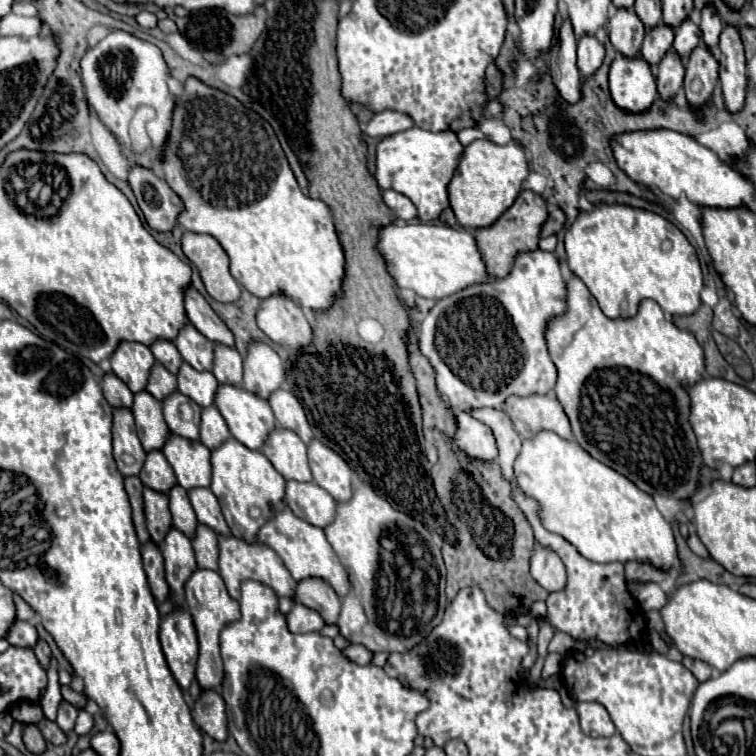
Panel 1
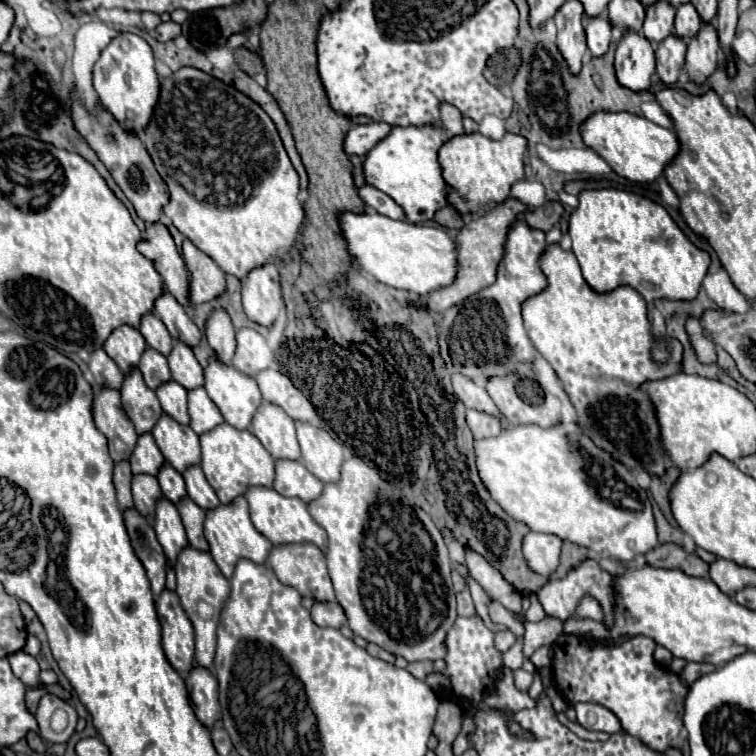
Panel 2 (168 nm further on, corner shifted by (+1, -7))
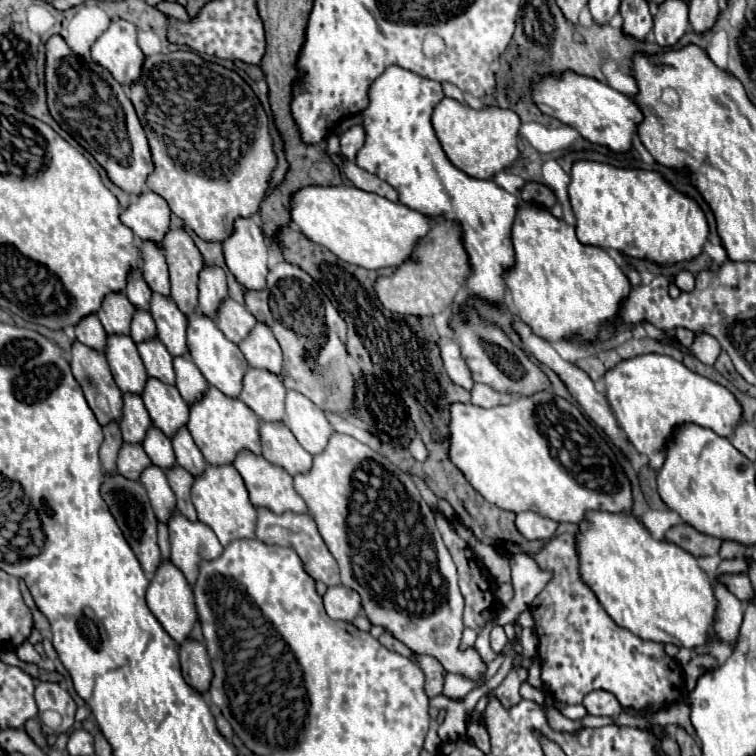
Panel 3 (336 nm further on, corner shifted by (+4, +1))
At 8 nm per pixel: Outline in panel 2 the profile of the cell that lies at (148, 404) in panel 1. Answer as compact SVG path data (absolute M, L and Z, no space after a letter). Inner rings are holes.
M130 367L128 373L124 373L124 381L120 387L122 405L132 419L138 433L152 431L156 425L162 407L158 403L156 393L144 383L144 377L138 367Z

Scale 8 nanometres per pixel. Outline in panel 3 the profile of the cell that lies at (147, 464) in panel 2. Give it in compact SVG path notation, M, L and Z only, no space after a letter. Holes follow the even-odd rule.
M127 393L123 397L123 419L119 423L123 441L125 443L143 443L149 427L151 427L151 417L143 405L143 399Z

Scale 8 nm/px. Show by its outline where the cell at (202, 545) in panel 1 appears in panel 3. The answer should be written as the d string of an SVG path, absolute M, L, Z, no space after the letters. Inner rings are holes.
M179 465L167 471L167 481L177 497L177 511L187 517L189 521L197 521L197 513L195 507L191 503L191 485L193 485L193 477L181 469Z

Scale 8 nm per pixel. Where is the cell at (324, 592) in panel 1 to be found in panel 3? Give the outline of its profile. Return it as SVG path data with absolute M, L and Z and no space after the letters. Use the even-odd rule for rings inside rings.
M257 509L257 539L265 541L265 545L279 545L279 547L291 547L301 557L301 563L305 565L305 573L309 573L315 581L323 581L327 587L339 585L339 567L329 553L325 541L321 539L317 525L311 515L295 515L295 513L283 513L275 515L267 509Z

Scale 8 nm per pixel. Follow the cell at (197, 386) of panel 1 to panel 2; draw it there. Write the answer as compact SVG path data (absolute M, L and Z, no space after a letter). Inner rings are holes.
M174 339L172 351L168 355L168 365L170 365L170 373L172 379L178 381L180 385L184 385L186 389L194 389L204 385L204 373L202 373L202 365L196 361L192 349Z

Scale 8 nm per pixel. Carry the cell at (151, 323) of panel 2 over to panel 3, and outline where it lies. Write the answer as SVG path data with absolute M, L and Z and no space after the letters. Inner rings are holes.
M133 271L129 281L127 281L127 289L125 289L125 295L129 297L131 305L135 309L149 309L149 297L153 295L149 285L141 279L141 273L139 271Z

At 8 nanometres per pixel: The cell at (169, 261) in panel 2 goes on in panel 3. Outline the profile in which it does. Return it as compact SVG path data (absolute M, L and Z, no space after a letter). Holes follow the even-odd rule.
M145 189L129 209L121 213L121 223L127 225L141 241L153 241L163 249L165 233L169 231L169 205L157 193Z

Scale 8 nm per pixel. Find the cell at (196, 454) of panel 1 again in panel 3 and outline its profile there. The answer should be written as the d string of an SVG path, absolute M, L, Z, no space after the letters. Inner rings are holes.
M149 377L143 393L143 403L153 425L161 429L167 437L173 437L189 421L189 407L181 399L179 391L171 385L161 383L159 379Z

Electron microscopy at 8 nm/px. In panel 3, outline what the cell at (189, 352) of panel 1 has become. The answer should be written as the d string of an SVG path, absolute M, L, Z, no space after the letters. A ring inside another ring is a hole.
M143 241L139 243L141 249L141 271L145 277L145 283L153 293L161 293L163 297L171 297L169 293L169 271L165 263L163 251L159 251L153 243Z

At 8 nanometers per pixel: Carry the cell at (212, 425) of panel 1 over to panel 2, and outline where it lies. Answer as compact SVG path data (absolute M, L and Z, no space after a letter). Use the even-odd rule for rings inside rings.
M204 387L188 391L188 415L190 415L190 427L198 435L206 433L208 429L214 429L216 425L220 425L220 421L224 421L220 409L208 397Z

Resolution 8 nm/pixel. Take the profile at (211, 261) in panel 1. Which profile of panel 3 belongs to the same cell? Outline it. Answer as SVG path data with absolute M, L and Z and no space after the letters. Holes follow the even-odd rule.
M185 229L169 231L163 243L171 275L171 297L185 315L191 315L197 309L197 275L205 267L203 255Z

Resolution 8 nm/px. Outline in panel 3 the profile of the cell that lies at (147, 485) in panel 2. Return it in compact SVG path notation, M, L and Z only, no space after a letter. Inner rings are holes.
M123 443L117 459L117 469L125 479L139 481L141 473L151 465L147 453L143 451L141 445L127 445Z

